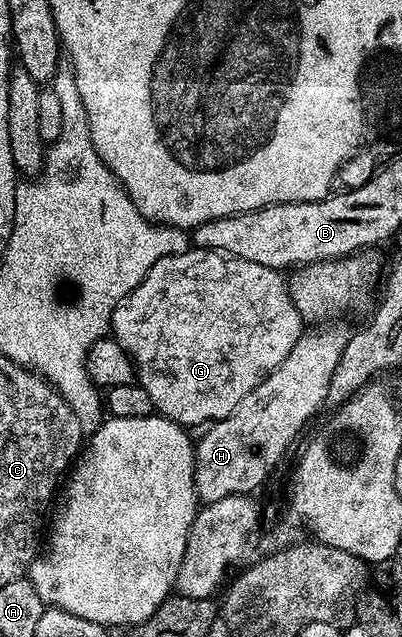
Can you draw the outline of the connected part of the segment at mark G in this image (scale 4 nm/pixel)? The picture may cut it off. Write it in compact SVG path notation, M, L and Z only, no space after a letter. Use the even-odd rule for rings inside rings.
M196 248L184 250L182 254L172 254L156 262L147 272L145 279L117 305L111 323L112 337L116 338L117 343L132 358L136 381L146 390L153 402L154 411L186 428L194 428L193 426L199 425L200 422L212 424L219 418L231 416L231 412L235 412L239 400L243 400L243 396L247 396L247 392L251 392L259 384L263 384L265 377L271 372L275 372L275 368L279 368L279 364L283 364L283 360L287 360L287 352L291 352L291 348L295 348L302 333L303 319L299 308L295 308L295 304L291 300L289 287L282 271L272 270L263 264L255 264L251 260L231 258L227 254L222 254L220 250L198 250Z

